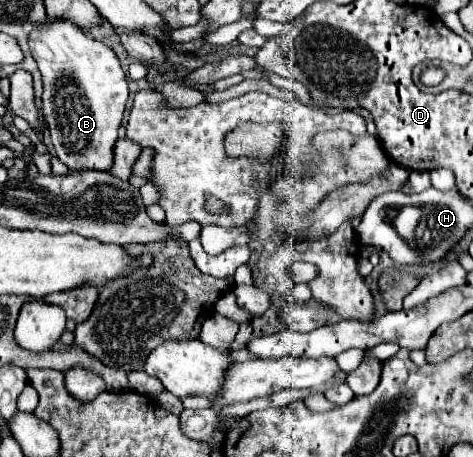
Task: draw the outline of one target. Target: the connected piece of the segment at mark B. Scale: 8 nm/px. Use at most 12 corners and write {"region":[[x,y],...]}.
{"region":[[34,23],[42,111],[70,171],[108,171],[128,101],[116,53]]}

